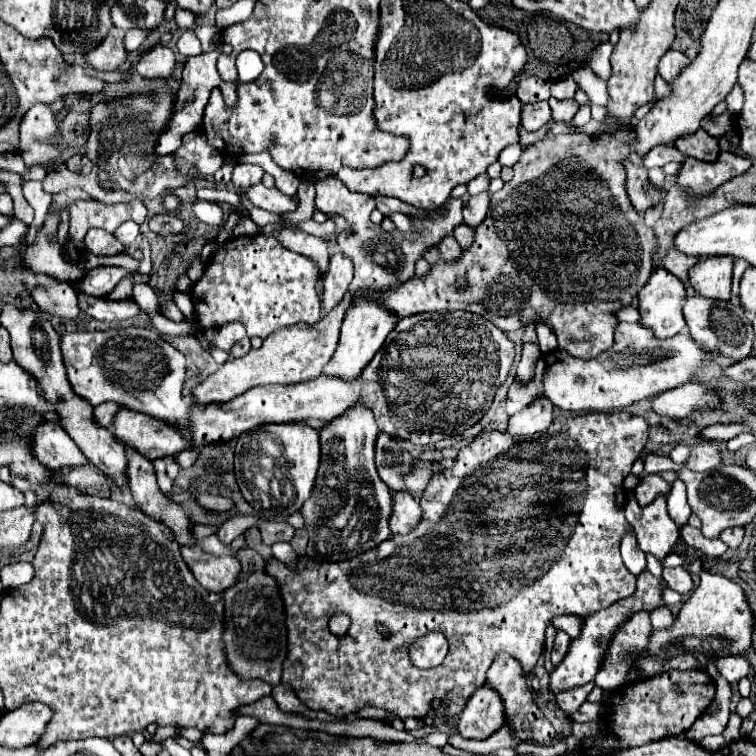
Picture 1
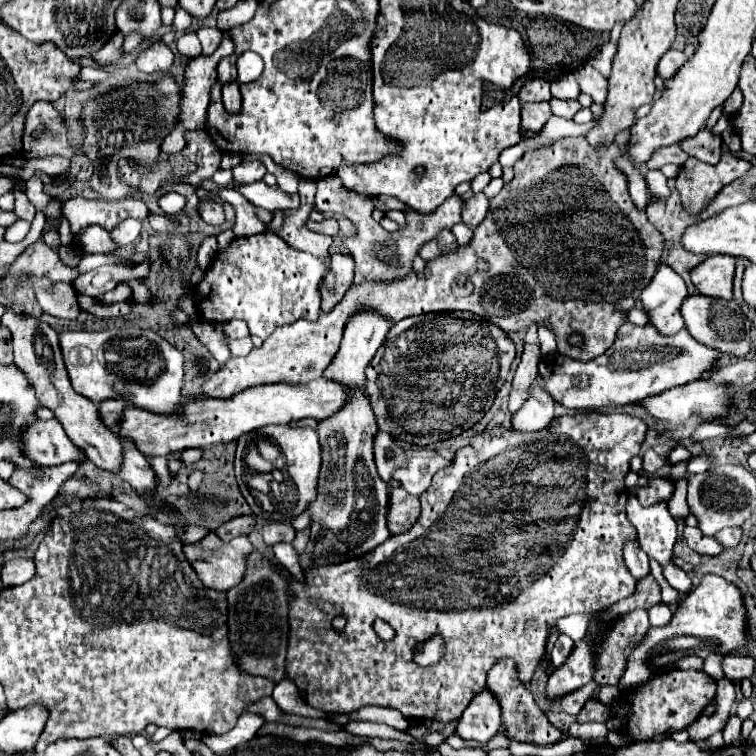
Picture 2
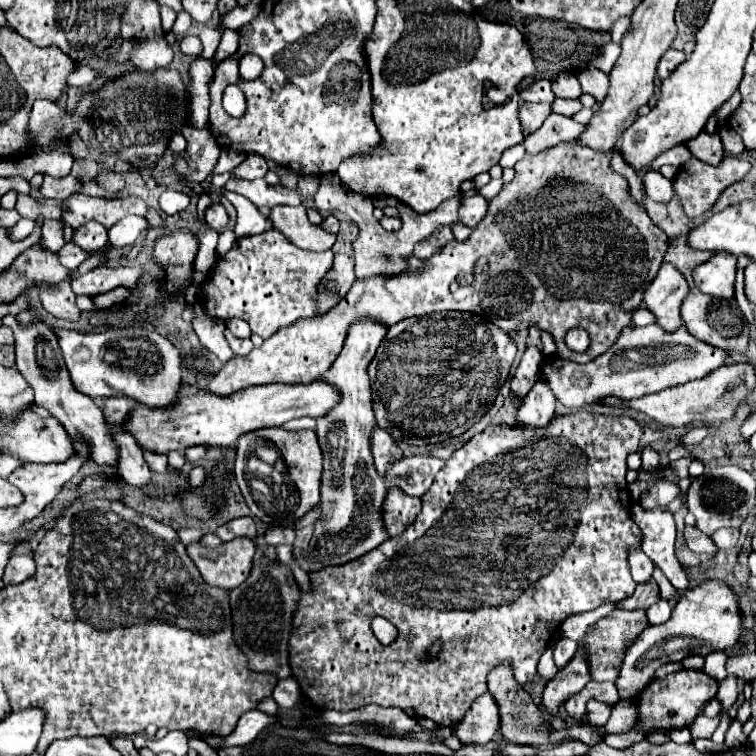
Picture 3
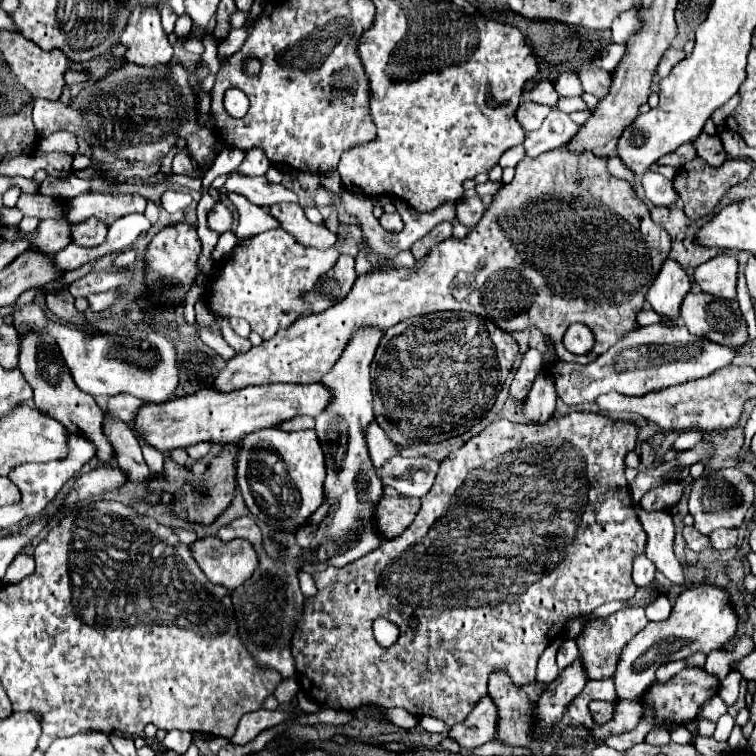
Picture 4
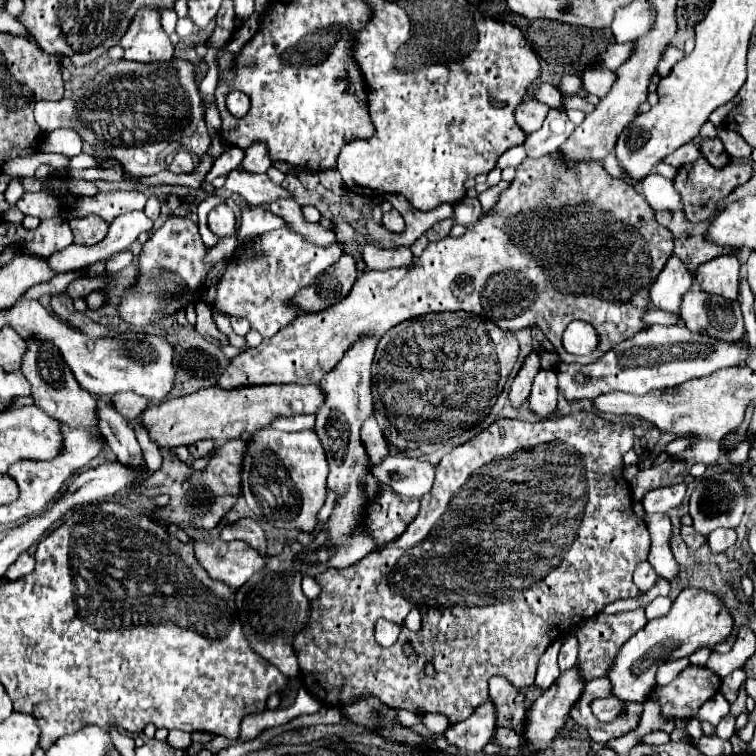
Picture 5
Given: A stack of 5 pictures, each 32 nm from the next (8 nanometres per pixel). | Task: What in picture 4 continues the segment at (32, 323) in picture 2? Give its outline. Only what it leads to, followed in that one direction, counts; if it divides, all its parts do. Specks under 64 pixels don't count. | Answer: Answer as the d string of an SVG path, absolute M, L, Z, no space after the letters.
M26 332L20 334L22 340L22 352L20 352L20 372L28 380L28 384L34 390L34 404L54 420L62 422L70 430L82 430L96 440L98 446L98 458L102 462L110 462L112 458L112 448L108 448L108 440L104 440L104 432L100 432L100 406L96 400L82 392L76 382L72 380L72 374L68 372L68 366L64 364L64 358L60 356L60 350L56 348L54 340L48 340L42 332Z

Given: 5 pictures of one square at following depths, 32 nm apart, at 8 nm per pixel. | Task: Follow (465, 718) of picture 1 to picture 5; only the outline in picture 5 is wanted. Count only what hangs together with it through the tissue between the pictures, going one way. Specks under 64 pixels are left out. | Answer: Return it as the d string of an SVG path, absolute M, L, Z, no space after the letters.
M484 702L476 712L462 722L452 724L446 732L444 738L448 744L456 746L462 752L472 752L480 754L482 748L492 740L492 728L496 724L496 714L490 702Z

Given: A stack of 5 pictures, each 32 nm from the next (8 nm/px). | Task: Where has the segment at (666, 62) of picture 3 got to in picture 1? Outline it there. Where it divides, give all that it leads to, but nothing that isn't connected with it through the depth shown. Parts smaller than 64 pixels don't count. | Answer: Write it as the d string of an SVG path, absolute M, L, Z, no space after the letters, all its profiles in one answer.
M668 50L668 52L662 56L660 64L658 64L658 74L660 74L666 82L672 82L688 62L690 62L690 60L688 60L688 56L686 56L684 52Z

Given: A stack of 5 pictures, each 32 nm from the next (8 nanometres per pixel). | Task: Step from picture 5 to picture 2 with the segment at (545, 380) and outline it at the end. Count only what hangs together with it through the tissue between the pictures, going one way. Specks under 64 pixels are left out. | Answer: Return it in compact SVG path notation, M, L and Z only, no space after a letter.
M534 388L524 406L514 414L512 428L520 432L538 432L548 428L554 418L554 400L544 388Z

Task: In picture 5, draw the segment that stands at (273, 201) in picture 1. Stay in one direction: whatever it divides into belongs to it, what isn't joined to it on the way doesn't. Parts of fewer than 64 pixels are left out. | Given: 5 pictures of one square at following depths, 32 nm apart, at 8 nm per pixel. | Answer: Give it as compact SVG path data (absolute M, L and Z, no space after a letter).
M242 168L232 170L226 176L224 186L230 192L240 194L248 204L254 204L254 206L268 204L276 200L276 196L292 196L292 192L282 188L280 184L274 184L266 174L252 174L252 172L244 172Z

